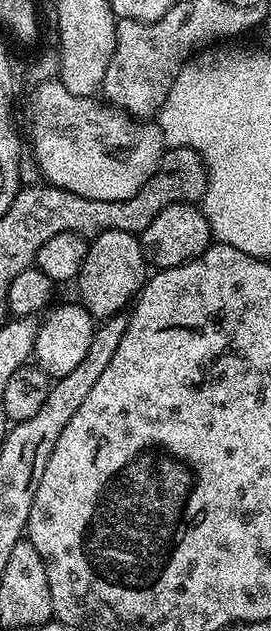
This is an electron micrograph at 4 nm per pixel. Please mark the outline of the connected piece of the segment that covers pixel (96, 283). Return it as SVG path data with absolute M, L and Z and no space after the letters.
M104 231L102 235L92 236L87 249L87 261L83 261L75 288L81 294L81 306L89 310L94 320L100 321L122 314L136 300L141 288L145 286L146 278L147 264L140 238L122 231Z

